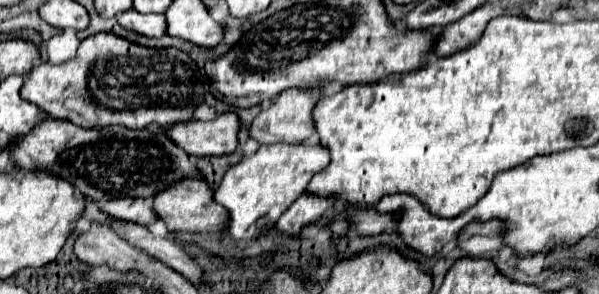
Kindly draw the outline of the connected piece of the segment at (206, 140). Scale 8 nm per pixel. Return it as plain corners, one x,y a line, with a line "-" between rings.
235,112
219,114
215,120
191,120
181,122
165,130
165,134
177,142
191,156
223,156
237,150
241,118

